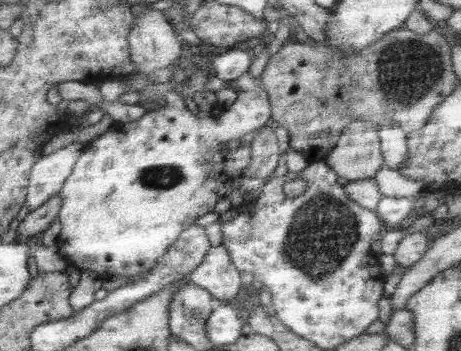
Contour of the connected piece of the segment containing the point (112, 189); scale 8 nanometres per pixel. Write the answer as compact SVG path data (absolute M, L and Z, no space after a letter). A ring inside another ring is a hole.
M246 71L240 77L233 79L232 83L238 87L241 92L237 93L235 101L226 109L220 109L215 112L202 112L196 107L188 107L185 105L181 94L178 92L168 92L164 95L168 100L168 104L159 110L147 111L140 119L122 124L114 122L112 127L99 135L90 142L86 142L82 155L76 160L76 165L72 169L70 176L66 179L60 193L62 198L62 207L58 213L58 219L62 225L60 236L56 241L56 247L63 257L66 257L68 265L76 264L81 271L88 270L90 272L98 272L105 277L136 277L136 274L144 274L151 271L155 267L157 261L160 260L167 251L183 234L184 230L190 228L200 217L213 212L214 206L222 199L231 197L236 189L242 189L242 192L250 192L252 189L263 188L272 178L250 178L250 177L232 177L232 173L228 173L228 145L232 145L232 141L240 141L240 137L248 137L248 133L256 133L256 129L264 129L264 125L272 123L272 106L268 105L268 93L264 88L262 77L255 78L252 73Z

